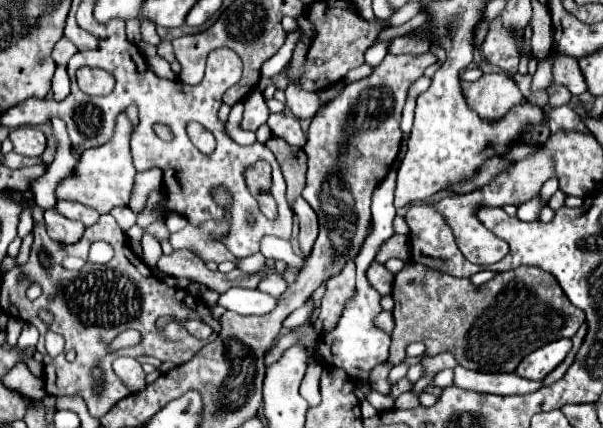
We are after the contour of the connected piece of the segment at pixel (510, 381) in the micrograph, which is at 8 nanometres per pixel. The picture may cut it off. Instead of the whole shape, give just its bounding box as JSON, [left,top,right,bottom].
[455,366,543,394]

